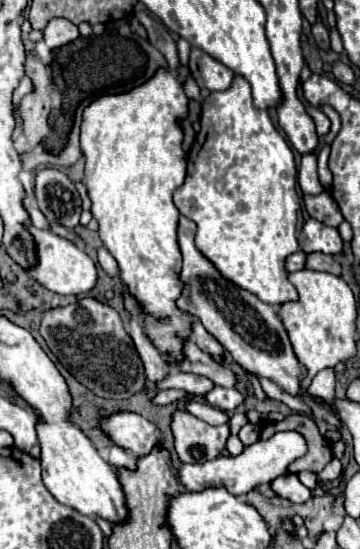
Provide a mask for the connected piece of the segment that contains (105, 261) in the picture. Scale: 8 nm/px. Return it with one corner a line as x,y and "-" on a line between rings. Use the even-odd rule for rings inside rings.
101,247
98,250
98,262
102,269
109,275
109,276
118,276
119,275
119,268
116,260
110,254
110,252
105,248

